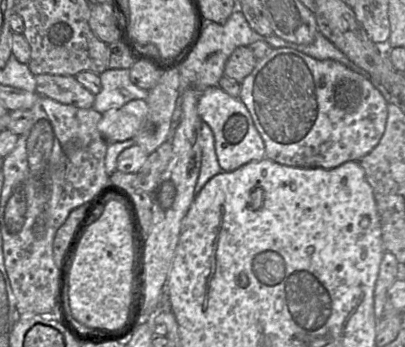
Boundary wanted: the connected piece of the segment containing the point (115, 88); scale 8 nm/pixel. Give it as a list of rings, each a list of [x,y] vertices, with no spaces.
[[[108,68],[100,75],[101,90],[95,95],[93,109],[103,114],[111,108],[119,108],[129,101],[148,97],[149,90],[137,87],[130,78],[130,69]]]

